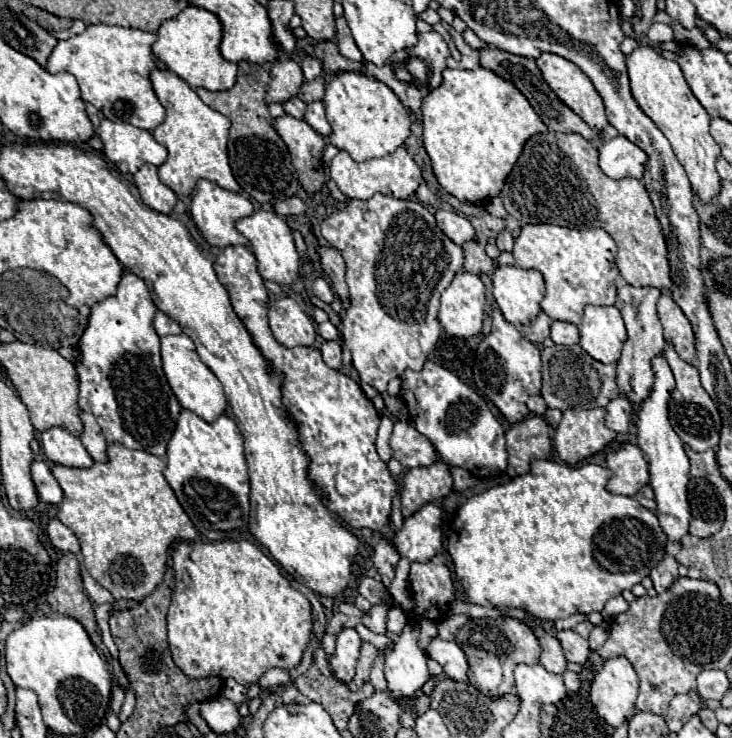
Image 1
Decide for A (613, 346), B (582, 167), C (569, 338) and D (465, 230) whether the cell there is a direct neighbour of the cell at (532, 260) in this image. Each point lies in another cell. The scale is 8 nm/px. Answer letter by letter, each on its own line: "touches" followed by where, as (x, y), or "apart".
A: touches (594, 305)
B: touches (583, 229)
C: touches (566, 321)
D: apart

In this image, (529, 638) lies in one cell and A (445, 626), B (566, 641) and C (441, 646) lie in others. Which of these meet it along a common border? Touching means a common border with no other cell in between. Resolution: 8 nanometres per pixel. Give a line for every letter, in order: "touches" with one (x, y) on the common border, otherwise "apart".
A: touches (459, 628)
B: apart
C: touches (465, 656)

